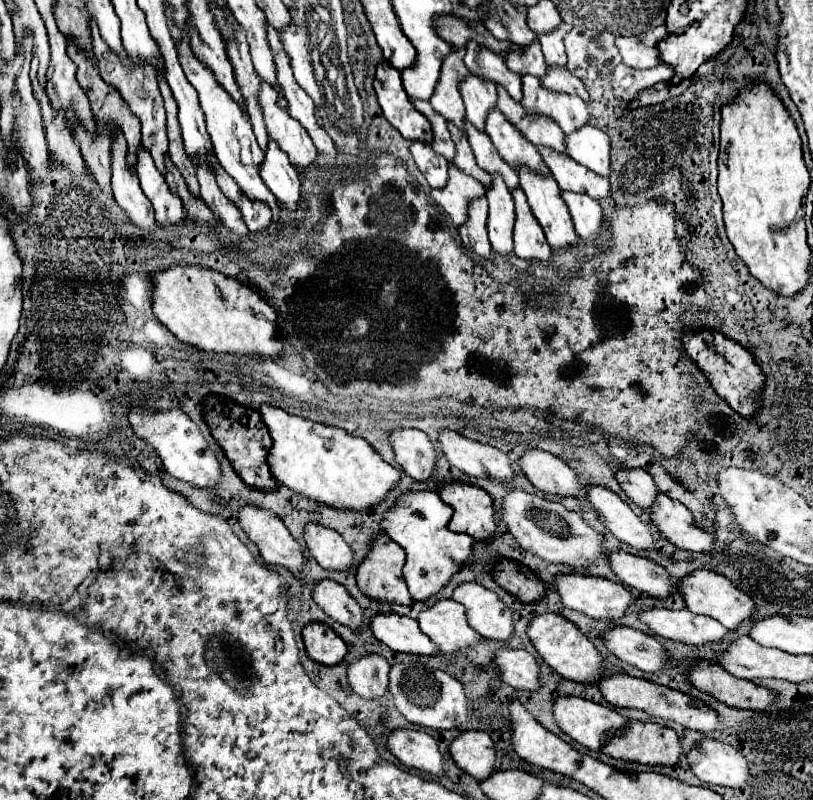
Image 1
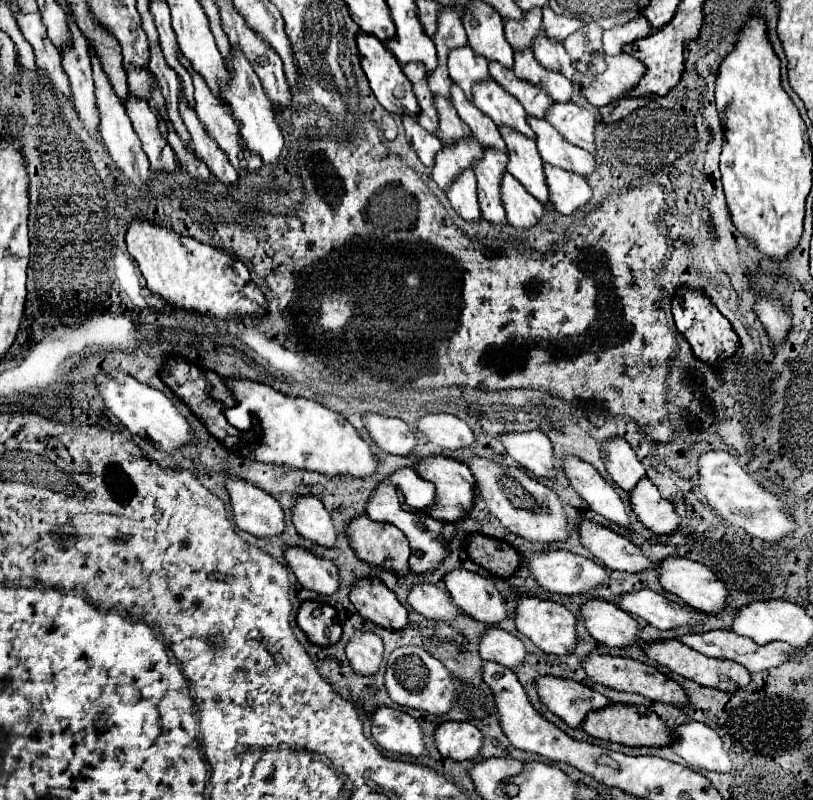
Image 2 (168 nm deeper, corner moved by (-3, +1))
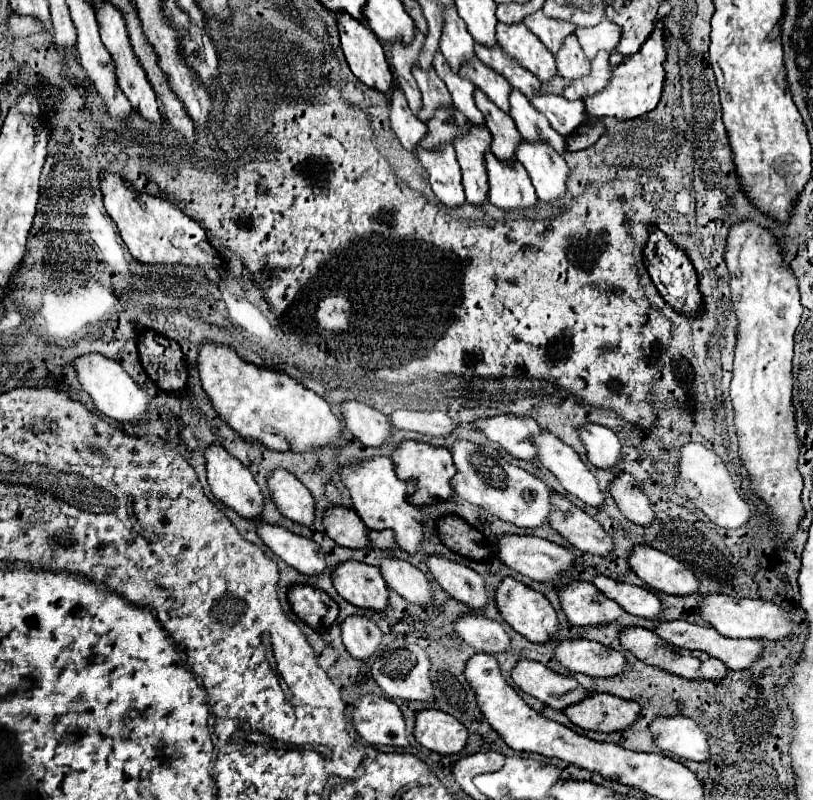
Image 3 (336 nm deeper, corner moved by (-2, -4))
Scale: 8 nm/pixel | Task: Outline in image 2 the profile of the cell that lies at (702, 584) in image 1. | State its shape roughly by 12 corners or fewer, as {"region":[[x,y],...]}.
{"region":[[671,556],[661,586],[695,610],[719,614],[725,584],[703,564]]}

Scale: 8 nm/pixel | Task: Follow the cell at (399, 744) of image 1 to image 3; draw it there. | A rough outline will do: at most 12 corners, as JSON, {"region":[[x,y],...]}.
{"region":[[362,695],[354,727],[370,745],[408,747],[398,705]]}

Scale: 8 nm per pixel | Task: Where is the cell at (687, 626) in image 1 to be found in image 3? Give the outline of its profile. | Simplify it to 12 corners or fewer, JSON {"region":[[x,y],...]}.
{"region":[[606,579],[594,585],[626,613],[660,619],[662,603],[650,589]]}

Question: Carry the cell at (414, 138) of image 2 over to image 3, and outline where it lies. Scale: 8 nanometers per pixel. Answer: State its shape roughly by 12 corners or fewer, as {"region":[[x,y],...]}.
{"region":[[400,89],[390,97],[390,125],[408,151],[428,127],[410,111]]}

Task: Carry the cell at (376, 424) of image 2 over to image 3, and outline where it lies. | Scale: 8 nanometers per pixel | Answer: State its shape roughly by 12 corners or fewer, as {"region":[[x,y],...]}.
{"region":[[342,403],[348,431],[366,447],[388,443],[392,423],[360,403]]}

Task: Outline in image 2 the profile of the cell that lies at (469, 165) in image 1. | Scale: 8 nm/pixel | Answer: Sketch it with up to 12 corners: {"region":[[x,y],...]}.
{"region":[[435,96],[437,138],[453,144],[471,130],[447,98]]}

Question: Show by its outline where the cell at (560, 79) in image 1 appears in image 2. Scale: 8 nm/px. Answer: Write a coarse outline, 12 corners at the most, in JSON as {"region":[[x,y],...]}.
{"region":[[539,36],[535,58],[549,70],[571,78],[575,68],[563,42]]}

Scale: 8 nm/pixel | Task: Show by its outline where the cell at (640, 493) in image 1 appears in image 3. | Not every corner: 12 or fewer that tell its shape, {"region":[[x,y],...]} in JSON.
{"region":[[586,423],[578,433],[594,467],[618,469],[612,429]]}

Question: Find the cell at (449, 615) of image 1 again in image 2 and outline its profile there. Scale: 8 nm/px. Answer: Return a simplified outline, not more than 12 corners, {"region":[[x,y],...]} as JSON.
{"region":[[427,582],[409,588],[407,604],[425,618],[451,620],[459,608]]}

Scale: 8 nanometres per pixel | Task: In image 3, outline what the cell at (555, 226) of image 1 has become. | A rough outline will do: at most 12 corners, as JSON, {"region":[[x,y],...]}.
{"region":[[478,89],[476,103],[492,133],[492,153],[516,163],[522,135],[510,115],[498,111]]}

